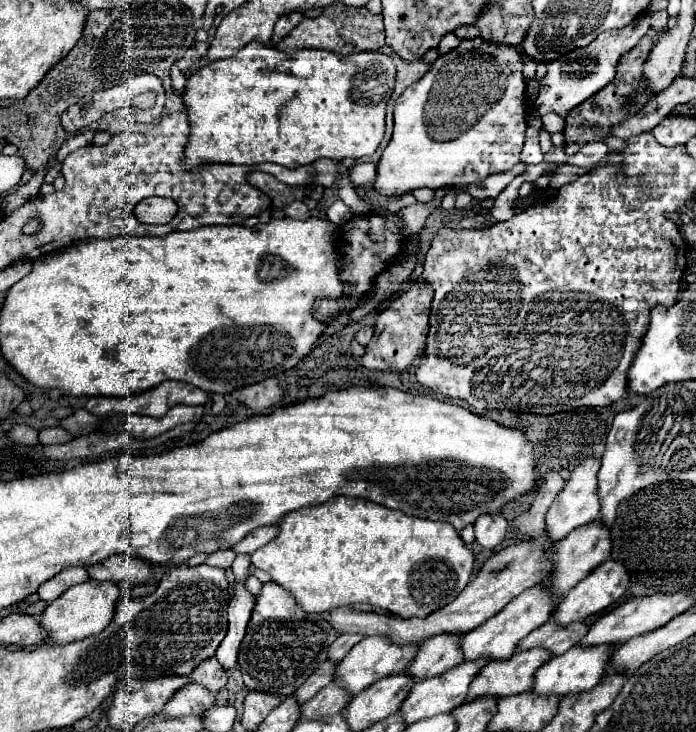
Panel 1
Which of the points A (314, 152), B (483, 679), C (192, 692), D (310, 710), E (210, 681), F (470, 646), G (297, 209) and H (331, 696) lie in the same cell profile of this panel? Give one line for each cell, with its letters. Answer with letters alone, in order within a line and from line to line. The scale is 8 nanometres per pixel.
A
B
C
D H
E
F
G

